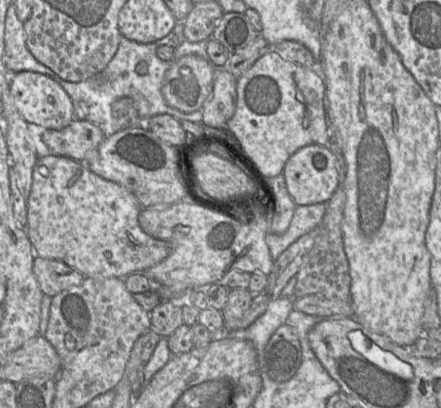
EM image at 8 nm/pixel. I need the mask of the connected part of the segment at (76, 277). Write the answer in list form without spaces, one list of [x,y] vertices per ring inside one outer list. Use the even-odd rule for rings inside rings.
[[[36,256],[33,272],[42,292],[51,297],[76,285],[80,285],[85,276],[61,260]]]

